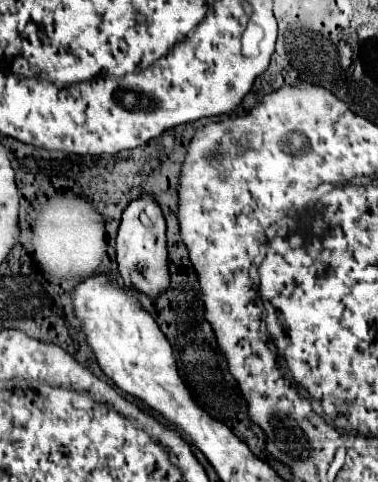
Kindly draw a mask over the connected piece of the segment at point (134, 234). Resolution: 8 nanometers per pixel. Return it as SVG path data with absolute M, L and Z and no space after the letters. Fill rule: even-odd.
M141 194L131 200L123 210L119 234L117 234L117 262L119 274L127 286L147 296L159 296L169 286L167 272L167 246L165 246L165 218L159 202L153 194Z

